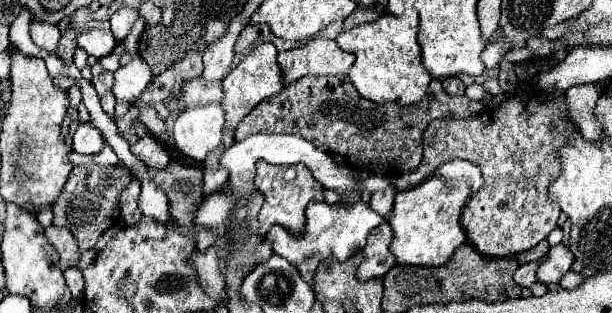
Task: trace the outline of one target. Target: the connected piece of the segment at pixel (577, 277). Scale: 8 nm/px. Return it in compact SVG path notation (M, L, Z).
M568 270L568 272L560 278L560 286L570 290L570 288L576 288L578 284L582 284L582 280L584 280L582 274L578 274L578 272L574 272L574 270Z

